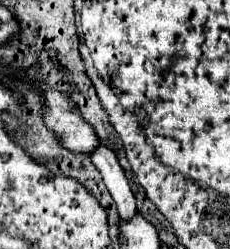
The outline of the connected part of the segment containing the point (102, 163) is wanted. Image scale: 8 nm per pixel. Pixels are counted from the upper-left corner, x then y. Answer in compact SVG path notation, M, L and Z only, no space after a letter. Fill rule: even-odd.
M99 140L99 146L95 150L91 150L89 158L91 158L93 166L101 172L103 182L119 208L119 216L125 220L131 218L135 214L135 196L129 188L127 176L117 160L117 154L103 140Z

